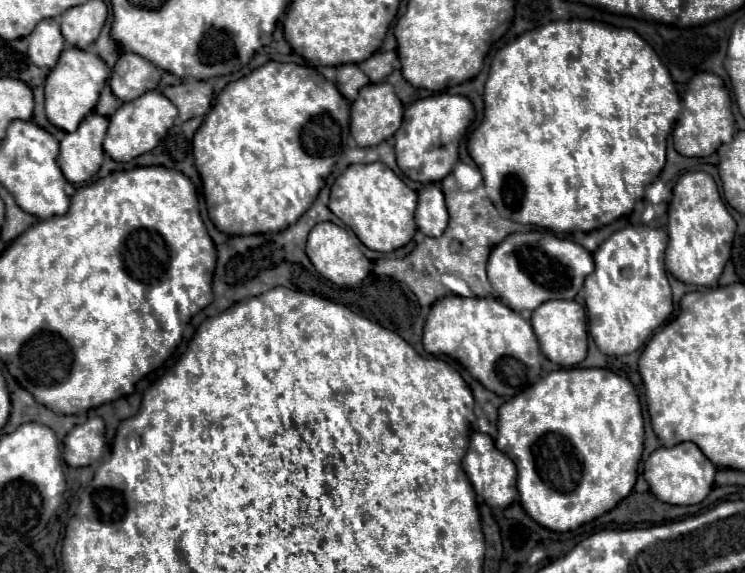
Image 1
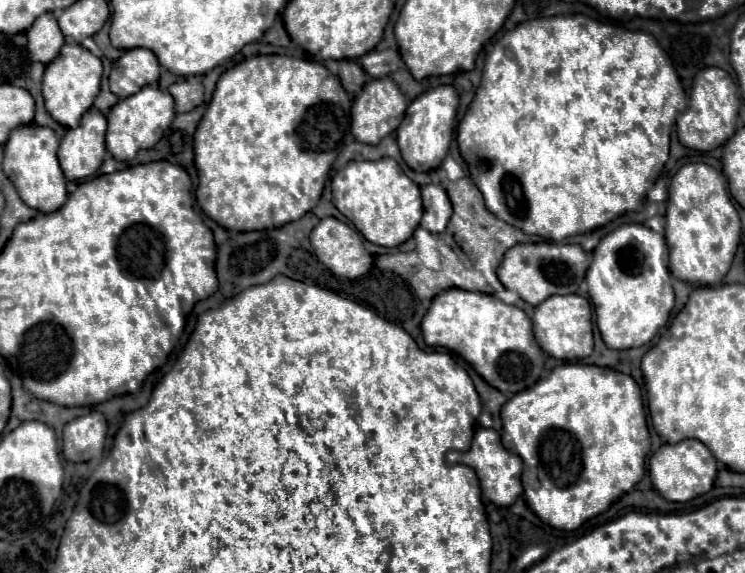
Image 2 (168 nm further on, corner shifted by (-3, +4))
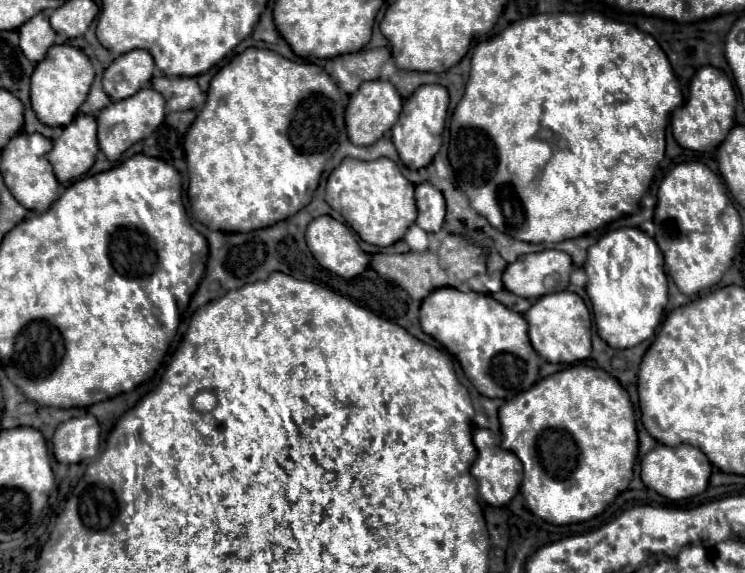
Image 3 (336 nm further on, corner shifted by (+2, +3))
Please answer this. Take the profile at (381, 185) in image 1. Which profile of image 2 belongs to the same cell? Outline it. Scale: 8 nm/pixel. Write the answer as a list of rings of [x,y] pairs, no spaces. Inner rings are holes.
[[[395,159],[379,161],[349,161],[333,177],[333,205],[357,227],[371,243],[381,247],[397,247],[405,243],[417,229],[423,207],[419,187],[403,173]]]

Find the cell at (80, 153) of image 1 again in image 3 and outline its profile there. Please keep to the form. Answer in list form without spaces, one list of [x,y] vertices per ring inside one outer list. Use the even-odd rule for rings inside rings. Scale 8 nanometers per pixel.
[[[78,114],[72,124],[68,124],[54,148],[48,152],[48,160],[54,166],[54,174],[60,182],[84,176],[98,154],[96,140],[96,120],[94,116]]]

